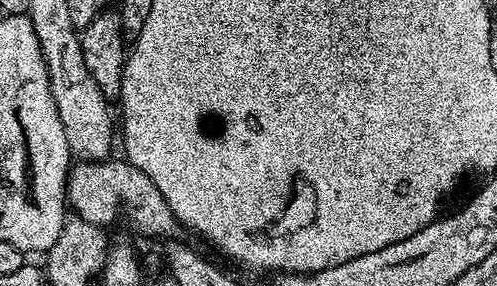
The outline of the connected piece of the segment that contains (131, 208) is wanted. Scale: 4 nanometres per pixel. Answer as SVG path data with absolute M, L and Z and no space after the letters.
M107 159L104 161L78 161L70 170L69 177L66 178L66 199L69 208L73 210L77 217L84 219L93 225L109 226L109 221L113 219L114 213L123 213L126 221L134 229L139 229L146 237L168 237L173 238L174 232L179 232L178 221L172 215L164 195L160 195L160 189L140 167L136 167L131 161L125 159Z

